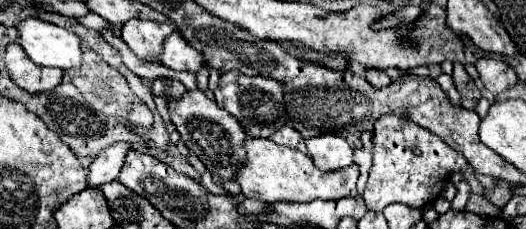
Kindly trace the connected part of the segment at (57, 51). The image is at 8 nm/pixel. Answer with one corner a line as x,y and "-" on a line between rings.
26,18
18,24
18,42
28,58
40,66
68,70
82,64
80,38
74,32
40,18

